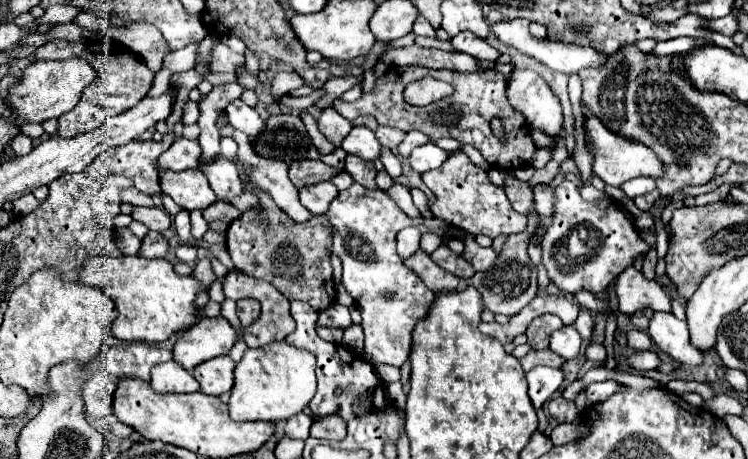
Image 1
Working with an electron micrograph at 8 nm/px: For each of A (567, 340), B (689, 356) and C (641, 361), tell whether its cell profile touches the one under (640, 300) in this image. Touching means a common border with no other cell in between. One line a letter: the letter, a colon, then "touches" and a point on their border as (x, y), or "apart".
A: apart
B: touches (662, 311)
C: apart

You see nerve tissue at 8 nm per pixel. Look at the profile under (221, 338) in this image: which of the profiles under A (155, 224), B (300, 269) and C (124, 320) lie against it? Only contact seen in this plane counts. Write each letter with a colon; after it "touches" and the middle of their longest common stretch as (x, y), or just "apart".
A: apart
B: apart
C: touches (192, 324)

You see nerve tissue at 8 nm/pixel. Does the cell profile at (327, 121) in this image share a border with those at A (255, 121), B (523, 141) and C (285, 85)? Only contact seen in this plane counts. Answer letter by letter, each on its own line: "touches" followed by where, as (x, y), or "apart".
A: apart
B: touches (340, 114)
C: apart

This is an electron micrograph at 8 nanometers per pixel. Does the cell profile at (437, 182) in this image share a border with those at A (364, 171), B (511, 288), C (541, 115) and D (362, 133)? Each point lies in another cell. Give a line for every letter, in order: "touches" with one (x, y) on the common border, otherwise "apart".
A: apart
B: touches (523, 229)
C: apart
D: apart

